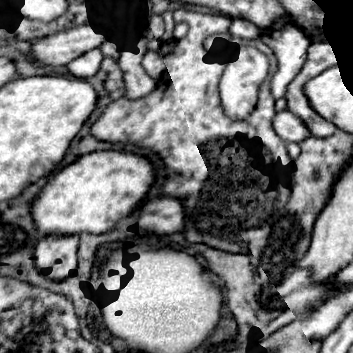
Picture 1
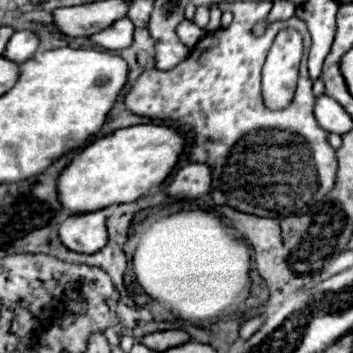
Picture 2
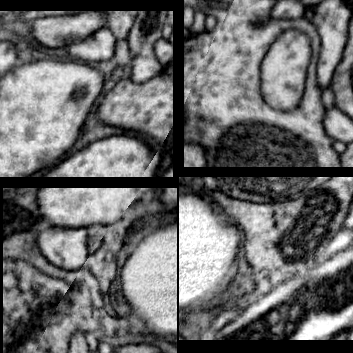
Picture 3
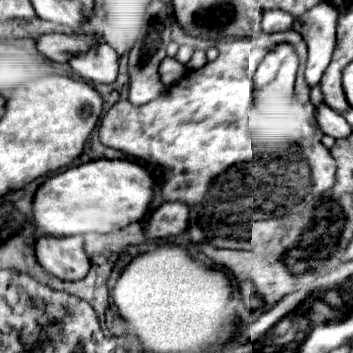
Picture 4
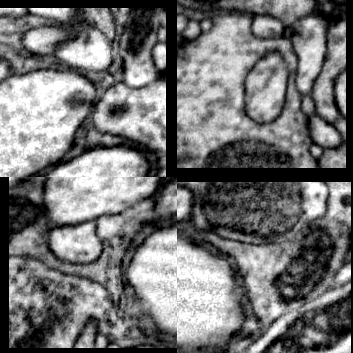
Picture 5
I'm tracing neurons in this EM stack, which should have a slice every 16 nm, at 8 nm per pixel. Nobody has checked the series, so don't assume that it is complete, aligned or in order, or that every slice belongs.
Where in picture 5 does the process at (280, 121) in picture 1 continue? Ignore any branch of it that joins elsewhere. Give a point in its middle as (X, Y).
(323, 134)

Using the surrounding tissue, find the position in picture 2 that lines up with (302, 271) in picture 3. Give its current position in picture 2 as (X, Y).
(309, 284)

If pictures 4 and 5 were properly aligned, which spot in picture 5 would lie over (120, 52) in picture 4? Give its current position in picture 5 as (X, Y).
(111, 36)

